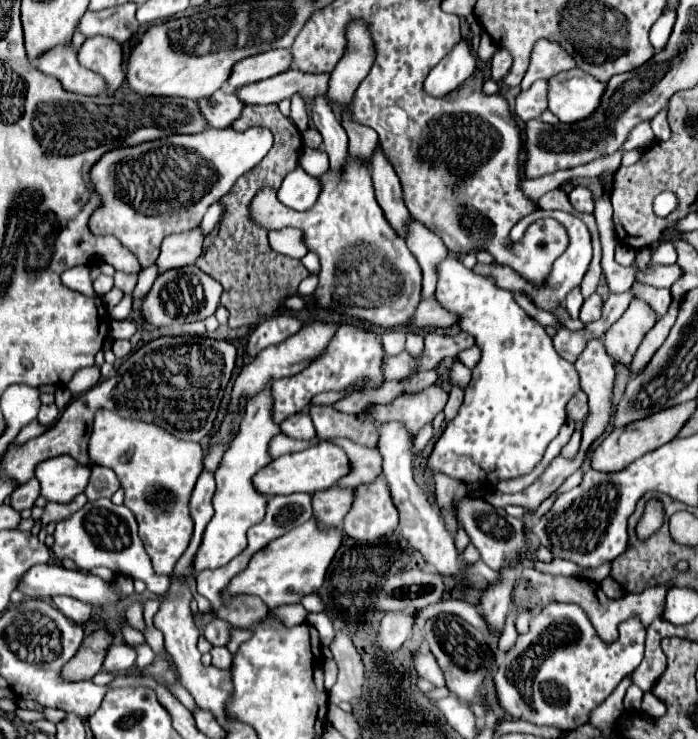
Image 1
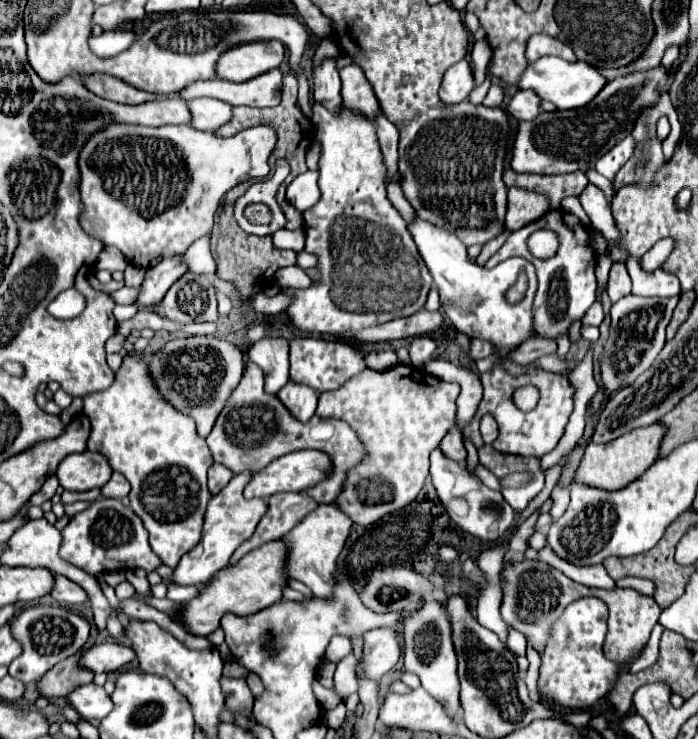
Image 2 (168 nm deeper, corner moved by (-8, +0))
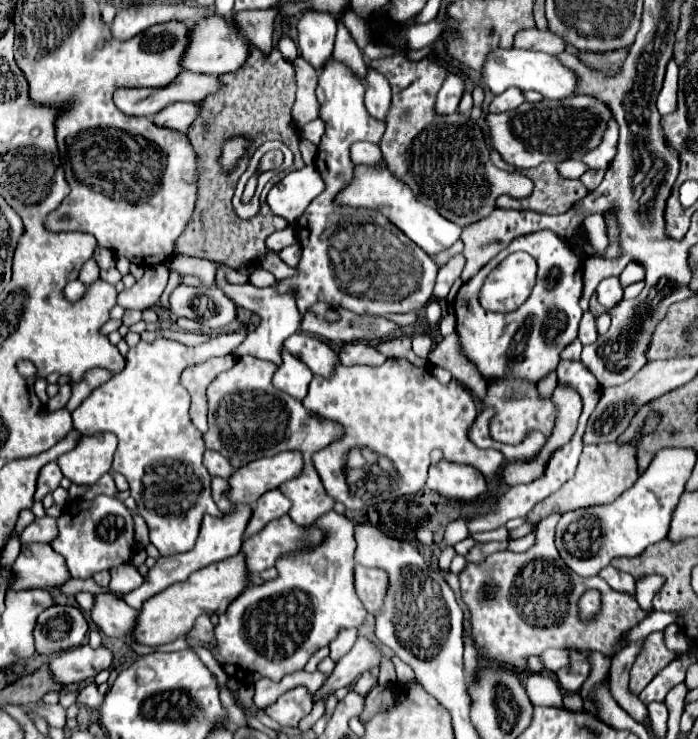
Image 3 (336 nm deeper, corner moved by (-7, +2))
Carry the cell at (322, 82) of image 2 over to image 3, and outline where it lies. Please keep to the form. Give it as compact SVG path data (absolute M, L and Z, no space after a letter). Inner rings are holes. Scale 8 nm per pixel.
M307 10L299 24L299 50L301 56L319 70L329 56L333 54L335 44L335 30L337 20L331 12L319 12L319 10Z

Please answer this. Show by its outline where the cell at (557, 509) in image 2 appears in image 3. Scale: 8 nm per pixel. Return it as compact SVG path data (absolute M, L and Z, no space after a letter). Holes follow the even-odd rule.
M549 516L535 532L535 544L523 552L497 552L483 564L467 564L459 574L461 598L469 608L469 636L481 660L515 668L523 674L527 658L539 656L547 648L575 648L597 650L613 656L613 644L643 616L647 616L635 598L625 592L613 590L603 578L581 578L561 560L555 548L555 526L559 516ZM585 590L601 592L601 614L582 622L577 602Z

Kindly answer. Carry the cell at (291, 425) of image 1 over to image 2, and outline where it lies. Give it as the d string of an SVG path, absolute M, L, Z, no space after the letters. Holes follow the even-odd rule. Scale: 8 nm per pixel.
M288 382L288 386L280 390L278 398L286 406L286 410L300 422L308 422L316 412L318 394L316 390L308 390L308 386L294 386L294 382Z

